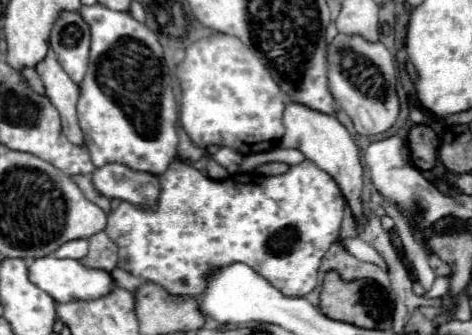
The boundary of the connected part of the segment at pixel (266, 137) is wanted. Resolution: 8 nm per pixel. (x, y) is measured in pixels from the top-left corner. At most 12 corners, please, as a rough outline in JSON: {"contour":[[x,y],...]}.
{"contour":[[237,37],[177,65],[181,127],[241,155],[283,137],[285,95]]}

